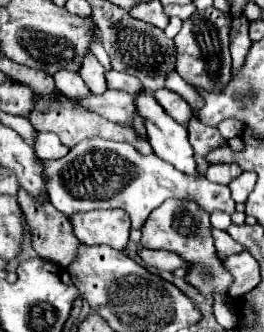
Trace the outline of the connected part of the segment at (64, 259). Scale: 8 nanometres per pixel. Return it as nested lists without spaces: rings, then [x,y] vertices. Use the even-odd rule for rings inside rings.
[[[18,190],[18,202],[30,226],[32,248],[38,252],[38,256],[60,266],[74,262],[80,242],[72,232],[68,216],[54,210],[50,202],[40,206],[34,204],[34,200],[24,190]]]

